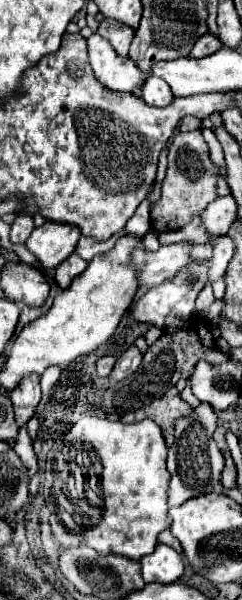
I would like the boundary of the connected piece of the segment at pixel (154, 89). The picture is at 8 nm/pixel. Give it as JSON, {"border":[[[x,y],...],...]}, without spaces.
{"border":[[[149,77],[141,89],[141,95],[143,101],[147,101],[153,107],[167,107],[173,101],[173,93],[169,85],[159,77]]]}

